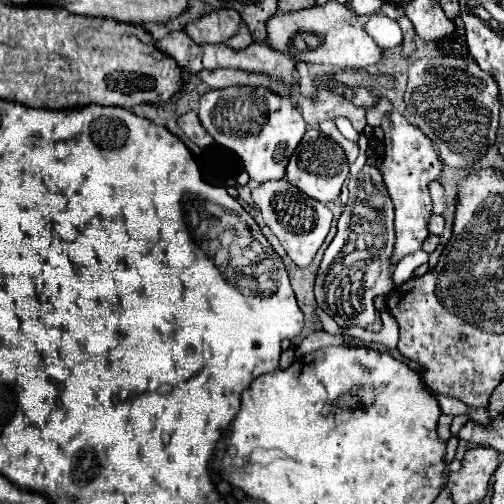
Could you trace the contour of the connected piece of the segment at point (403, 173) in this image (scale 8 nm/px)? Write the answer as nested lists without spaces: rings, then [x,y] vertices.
[[[390,112],[382,120],[382,130],[386,134],[386,140],[384,140],[386,154],[384,154],[380,172],[382,172],[384,184],[388,188],[388,194],[394,202],[394,210],[396,210],[396,248],[394,248],[394,256],[392,256],[392,264],[396,264],[402,256],[420,250],[422,242],[428,236],[426,224],[432,214],[428,184],[432,180],[438,180],[442,162],[438,158],[434,144],[426,136],[422,136],[420,128],[410,124],[402,114]]]

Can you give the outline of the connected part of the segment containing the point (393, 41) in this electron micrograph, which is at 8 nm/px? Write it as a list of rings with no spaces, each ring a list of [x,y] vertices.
[[[386,18],[386,28],[366,28],[366,32],[384,48],[392,48],[392,46],[398,46],[402,42],[402,30],[398,26],[396,20],[392,18]]]

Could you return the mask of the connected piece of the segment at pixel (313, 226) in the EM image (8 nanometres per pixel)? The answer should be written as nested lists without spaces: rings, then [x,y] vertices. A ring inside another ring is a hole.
[[[286,178],[260,184],[258,188],[252,190],[252,200],[254,200],[254,206],[260,210],[264,224],[280,240],[280,244],[284,246],[292,262],[300,268],[308,266],[314,260],[318,248],[322,246],[330,230],[330,222],[332,222],[330,208],[318,200],[312,200],[304,192],[298,192],[298,188],[294,188]]]

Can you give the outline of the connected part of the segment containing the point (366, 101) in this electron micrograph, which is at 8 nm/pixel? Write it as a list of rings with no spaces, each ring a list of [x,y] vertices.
[[[342,88],[342,94],[344,94],[344,92],[346,92],[346,98],[348,98],[348,100],[352,100],[354,104],[362,104],[362,106],[366,106],[366,108],[372,108],[372,106],[378,102],[378,100],[374,100],[366,90],[358,90],[354,96],[352,96],[352,92],[350,92],[348,88]]]

